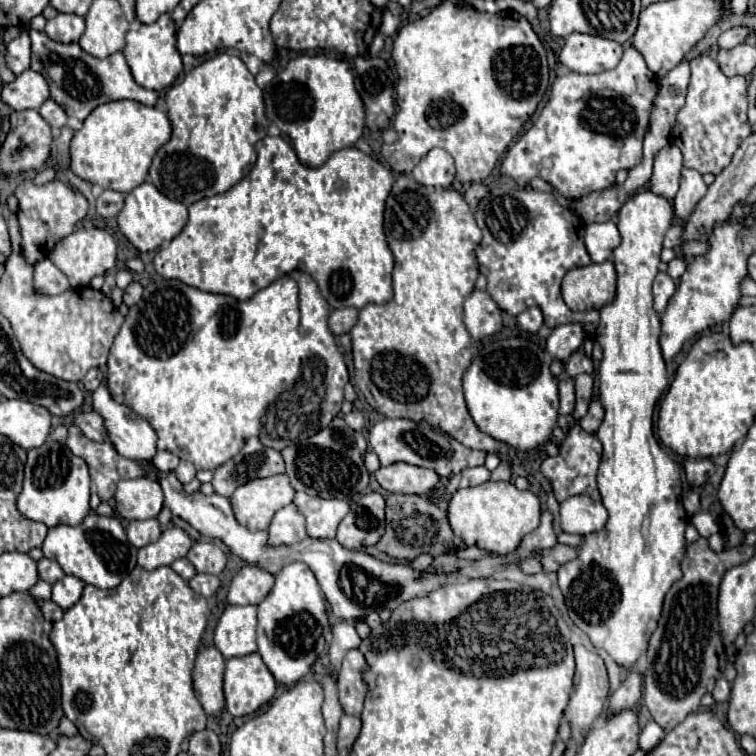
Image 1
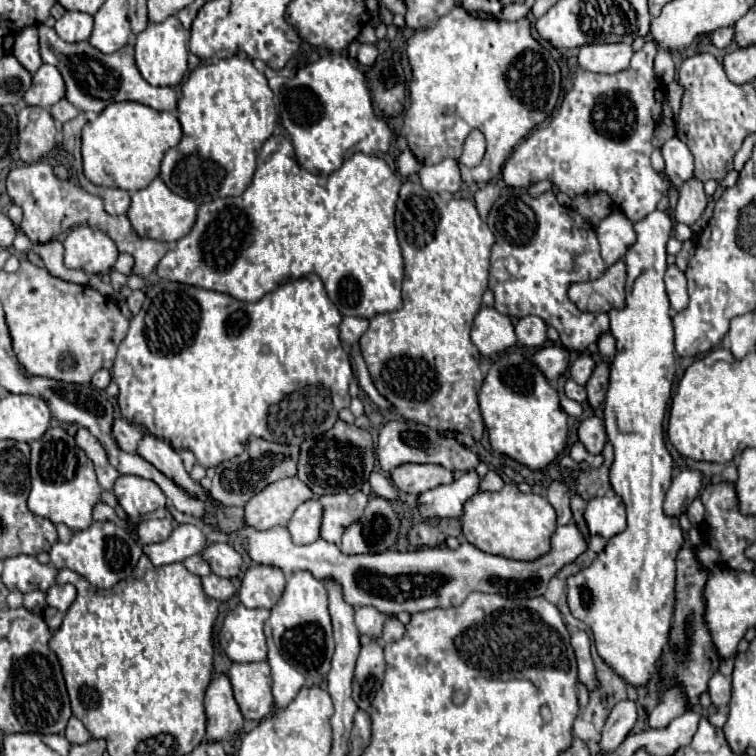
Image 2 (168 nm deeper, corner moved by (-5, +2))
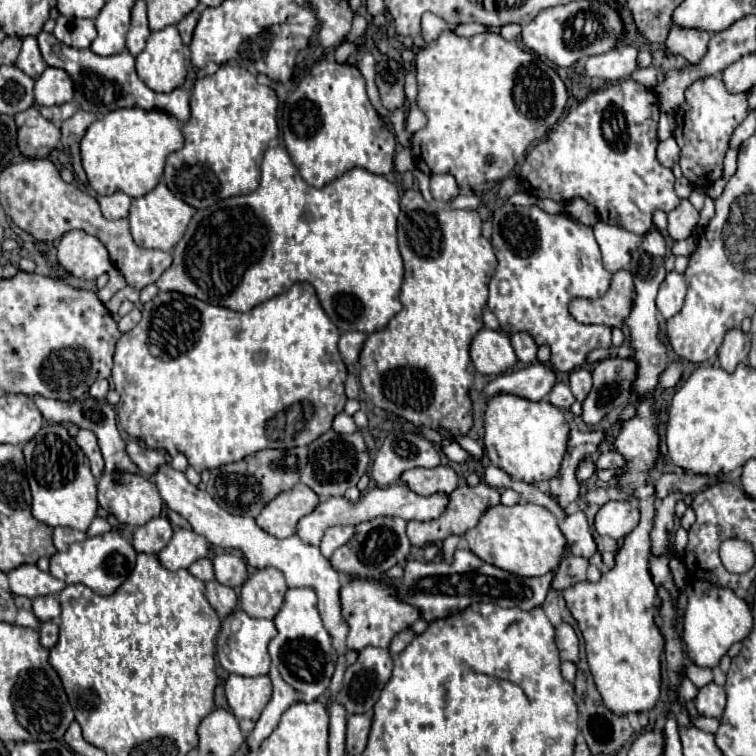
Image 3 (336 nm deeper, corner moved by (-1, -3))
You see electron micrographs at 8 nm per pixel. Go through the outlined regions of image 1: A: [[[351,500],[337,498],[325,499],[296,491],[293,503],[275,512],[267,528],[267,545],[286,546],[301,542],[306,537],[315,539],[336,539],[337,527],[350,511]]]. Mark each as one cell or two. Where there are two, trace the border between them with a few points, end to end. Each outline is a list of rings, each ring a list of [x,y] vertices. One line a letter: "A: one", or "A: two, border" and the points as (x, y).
A: two, border (293, 503), (304, 517), (305, 533), (307, 536)

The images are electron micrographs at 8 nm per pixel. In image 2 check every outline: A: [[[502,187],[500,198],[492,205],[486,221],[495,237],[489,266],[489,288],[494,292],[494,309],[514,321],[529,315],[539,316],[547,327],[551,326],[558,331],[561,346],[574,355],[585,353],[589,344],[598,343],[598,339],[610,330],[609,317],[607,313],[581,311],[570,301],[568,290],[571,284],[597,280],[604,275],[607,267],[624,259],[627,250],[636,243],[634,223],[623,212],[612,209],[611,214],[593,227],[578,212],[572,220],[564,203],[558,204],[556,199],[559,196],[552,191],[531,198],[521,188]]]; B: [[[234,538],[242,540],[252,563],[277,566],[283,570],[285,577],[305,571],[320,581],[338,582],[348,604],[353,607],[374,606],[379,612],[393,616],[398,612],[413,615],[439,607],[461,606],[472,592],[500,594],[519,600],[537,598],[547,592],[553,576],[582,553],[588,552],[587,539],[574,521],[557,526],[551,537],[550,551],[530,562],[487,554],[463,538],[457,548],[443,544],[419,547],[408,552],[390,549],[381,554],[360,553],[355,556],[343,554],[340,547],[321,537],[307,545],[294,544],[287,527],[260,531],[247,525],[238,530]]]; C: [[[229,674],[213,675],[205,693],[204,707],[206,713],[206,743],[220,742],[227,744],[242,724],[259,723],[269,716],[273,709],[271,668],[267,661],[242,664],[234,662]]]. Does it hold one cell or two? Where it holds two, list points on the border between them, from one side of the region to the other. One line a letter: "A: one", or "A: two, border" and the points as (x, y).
A: two, border (595, 227), (594, 231), (600, 248), (601, 258), (607, 266)
B: one
C: two, border (228, 675), (233, 698), (242, 717), (247, 722)

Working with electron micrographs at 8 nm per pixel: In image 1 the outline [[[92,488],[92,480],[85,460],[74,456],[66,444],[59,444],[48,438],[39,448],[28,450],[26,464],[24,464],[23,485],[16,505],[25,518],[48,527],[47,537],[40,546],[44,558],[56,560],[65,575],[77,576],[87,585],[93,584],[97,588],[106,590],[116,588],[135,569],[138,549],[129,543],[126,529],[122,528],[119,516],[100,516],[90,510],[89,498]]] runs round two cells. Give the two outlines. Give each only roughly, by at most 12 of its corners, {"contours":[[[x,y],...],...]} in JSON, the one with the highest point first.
{"contours":[[[48,438],[28,450],[16,505],[77,526],[91,511],[85,460]],[[91,510],[40,546],[65,575],[102,590],[135,569],[118,517]]]}

